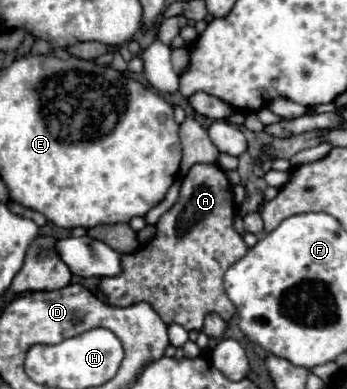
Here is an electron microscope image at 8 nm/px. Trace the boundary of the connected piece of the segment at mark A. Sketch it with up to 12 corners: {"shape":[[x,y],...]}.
{"shape":[[196,163],[156,237],[104,277],[200,331],[236,307],[222,277],[248,251],[224,171]]}

